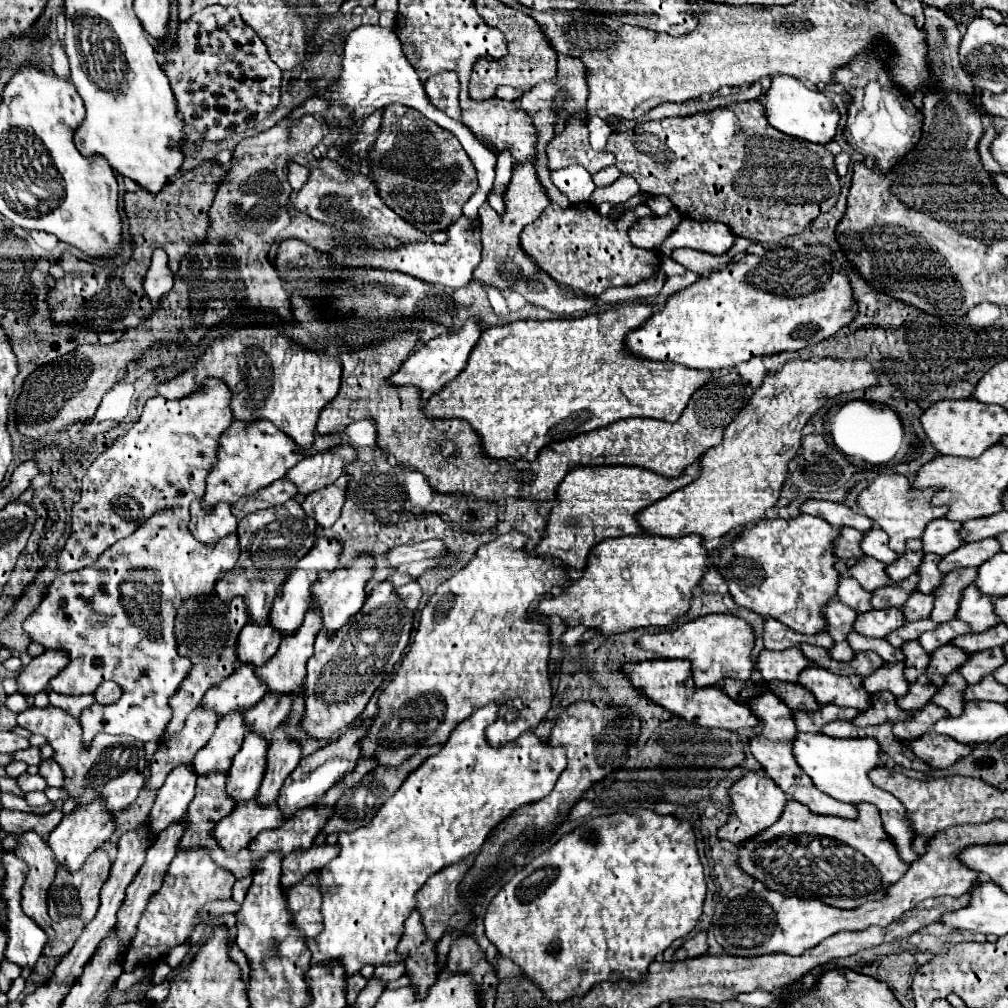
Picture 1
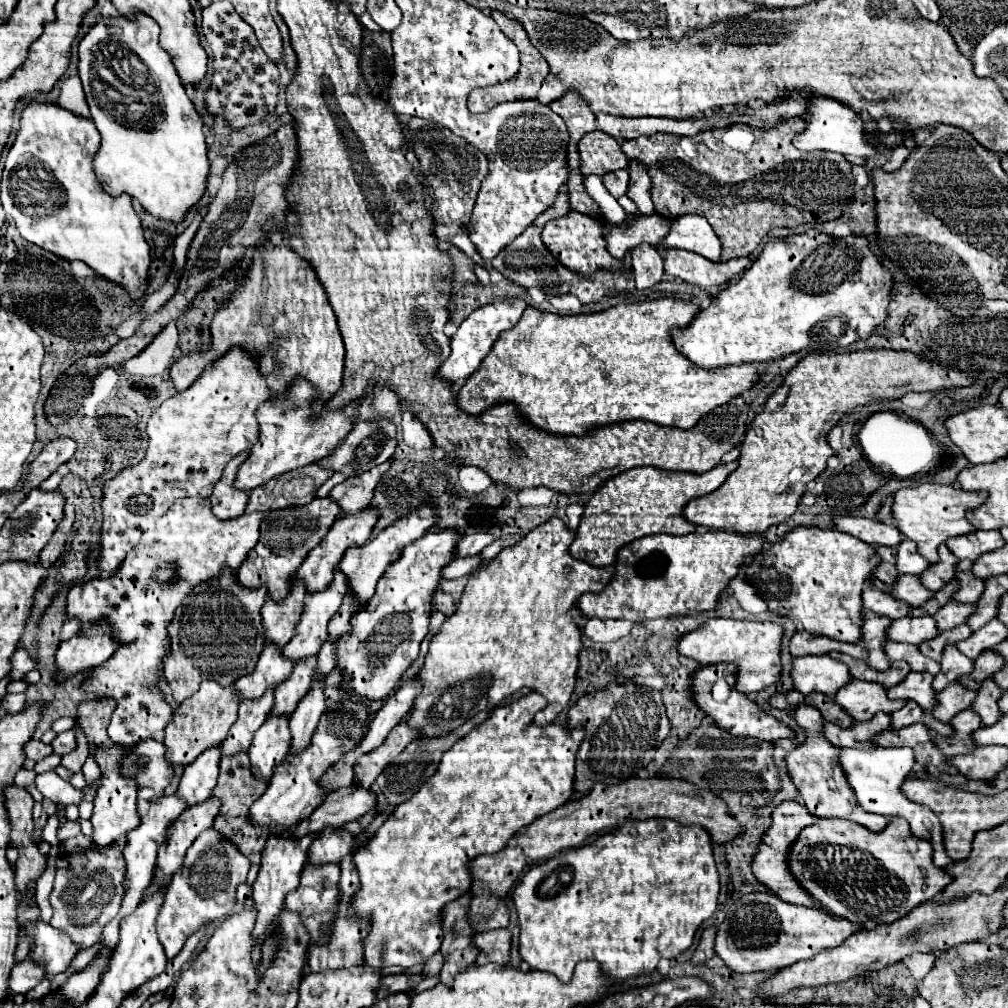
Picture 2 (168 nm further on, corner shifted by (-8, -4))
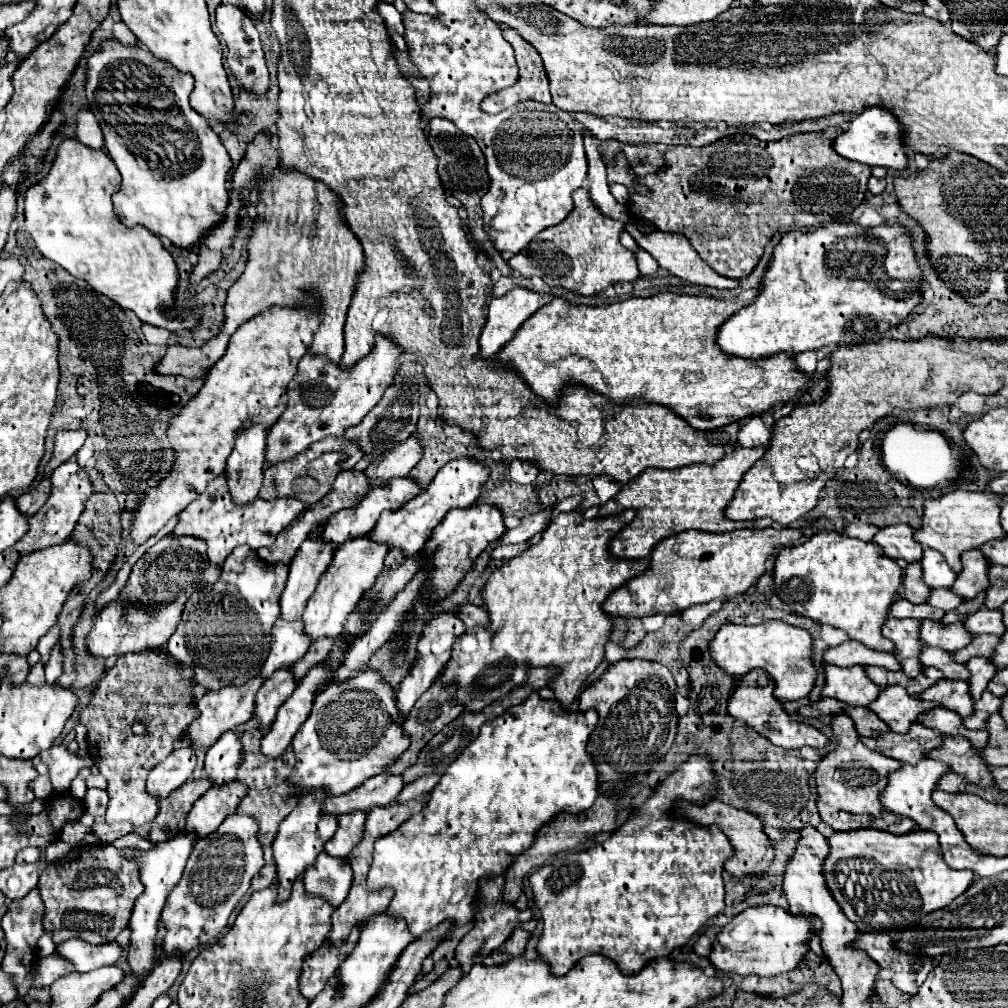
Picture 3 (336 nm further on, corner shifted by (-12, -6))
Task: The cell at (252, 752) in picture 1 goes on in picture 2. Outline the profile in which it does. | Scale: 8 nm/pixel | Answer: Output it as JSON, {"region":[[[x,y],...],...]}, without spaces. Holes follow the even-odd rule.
{"region":[[[270,717],[252,739],[248,749],[250,769],[254,777],[270,781],[276,765],[284,761],[290,751],[290,729],[286,717]]]}

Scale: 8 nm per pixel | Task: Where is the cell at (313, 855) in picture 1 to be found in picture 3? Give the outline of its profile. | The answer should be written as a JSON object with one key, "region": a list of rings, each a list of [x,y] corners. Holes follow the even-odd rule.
{"region":[[[354,811],[352,815],[342,815],[338,819],[336,833],[326,843],[326,853],[332,855],[332,857],[340,857],[340,859],[348,857],[348,853],[362,839],[364,821],[366,821],[366,813],[364,811]]]}

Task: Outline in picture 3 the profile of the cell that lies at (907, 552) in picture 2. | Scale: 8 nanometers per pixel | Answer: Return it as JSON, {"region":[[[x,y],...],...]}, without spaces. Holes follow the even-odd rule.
{"region":[[[924,549],[924,557],[922,557],[922,569],[924,569],[924,581],[930,587],[944,587],[950,589],[952,583],[956,581],[956,573],[948,567],[948,563],[944,561],[944,557],[934,551],[934,549]]]}

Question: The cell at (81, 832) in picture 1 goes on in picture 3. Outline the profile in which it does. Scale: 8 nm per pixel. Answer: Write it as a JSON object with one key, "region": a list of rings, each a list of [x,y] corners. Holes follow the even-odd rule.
{"region":[[[158,649],[118,657],[114,667],[100,679],[96,693],[80,713],[80,723],[88,729],[88,755],[108,779],[108,823],[128,821],[140,827],[152,823],[158,815],[158,799],[148,795],[146,777],[156,763],[162,763],[174,751],[174,743],[184,737],[188,723],[196,719],[192,687],[192,671],[184,671],[180,663],[172,661],[172,657],[164,657]],[[136,719],[148,727],[146,735],[132,731]],[[126,773],[130,775],[128,783],[122,779]]]}

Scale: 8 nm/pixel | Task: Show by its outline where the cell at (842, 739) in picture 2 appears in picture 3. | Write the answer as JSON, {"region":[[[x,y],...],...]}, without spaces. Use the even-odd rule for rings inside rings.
{"region":[[[918,723],[918,725],[912,725],[912,729],[904,735],[890,731],[878,739],[862,739],[862,743],[868,749],[874,749],[886,757],[916,765],[920,759],[926,757],[928,751],[932,751],[940,745],[942,737],[944,735],[940,731],[928,729]]]}

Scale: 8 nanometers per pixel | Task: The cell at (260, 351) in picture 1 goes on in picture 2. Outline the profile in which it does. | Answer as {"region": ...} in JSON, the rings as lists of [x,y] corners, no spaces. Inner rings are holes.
{"region":[[[278,243],[268,253],[254,249],[252,261],[244,281],[238,283],[238,289],[214,315],[212,343],[202,351],[180,357],[170,369],[172,383],[176,391],[186,391],[220,355],[232,347],[240,347],[252,355],[260,375],[266,377],[270,373],[270,399],[286,393],[302,377],[316,391],[310,409],[314,417],[320,417],[324,403],[342,389],[344,373],[344,343],[324,287],[316,279],[316,273],[312,273],[310,263],[286,247],[286,243]]]}

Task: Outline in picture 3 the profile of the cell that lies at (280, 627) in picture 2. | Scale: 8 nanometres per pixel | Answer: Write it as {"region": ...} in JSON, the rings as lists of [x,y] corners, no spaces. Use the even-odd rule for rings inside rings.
{"region":[[[320,527],[320,531],[312,531],[312,539],[306,539],[300,545],[300,551],[292,557],[286,589],[280,597],[282,619],[298,621],[302,617],[320,575],[326,571],[336,551],[336,543],[324,543],[324,539],[320,539],[322,529],[324,527]]]}

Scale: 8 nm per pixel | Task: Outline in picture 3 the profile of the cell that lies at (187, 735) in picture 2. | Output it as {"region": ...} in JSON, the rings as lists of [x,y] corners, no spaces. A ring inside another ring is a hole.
{"region":[[[254,677],[254,683],[248,681],[242,687],[224,687],[220,691],[210,691],[202,699],[198,699],[196,707],[200,709],[200,717],[196,721],[192,721],[188,727],[188,737],[192,741],[192,747],[210,747],[218,741],[218,737],[222,733],[246,723],[252,717],[254,697],[256,697],[256,691],[262,687],[262,683],[264,683],[264,679]]]}

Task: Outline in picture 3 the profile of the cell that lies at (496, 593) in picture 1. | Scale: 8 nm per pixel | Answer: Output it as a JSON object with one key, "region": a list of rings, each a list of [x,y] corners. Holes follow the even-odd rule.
{"region":[[[636,509],[622,511],[620,515],[584,519],[580,511],[560,513],[550,527],[542,533],[542,541],[510,559],[502,569],[496,569],[482,589],[482,597],[486,601],[486,609],[490,615],[488,629],[472,631],[476,647],[468,651],[462,643],[456,643],[452,651],[452,659],[444,669],[444,679],[450,683],[458,679],[456,703],[460,703],[466,711],[482,711],[490,703],[498,701],[502,695],[512,691],[516,685],[524,683],[530,667],[558,667],[560,675],[550,683],[556,699],[564,709],[572,705],[578,691],[586,685],[588,677],[594,669],[604,661],[604,645],[612,633],[612,619],[604,613],[604,599],[622,587],[628,579],[644,573],[650,567],[648,559],[616,559],[610,553],[610,539],[620,533],[632,519],[636,517]]]}

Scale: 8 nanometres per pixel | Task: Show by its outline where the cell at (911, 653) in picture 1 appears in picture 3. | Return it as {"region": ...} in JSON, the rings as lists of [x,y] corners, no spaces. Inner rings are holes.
{"region":[[[974,657],[966,663],[966,667],[970,669],[972,677],[970,677],[970,693],[972,697],[978,701],[982,697],[982,693],[986,691],[988,683],[992,681],[992,675],[996,675],[996,667],[992,667],[992,663],[984,657]]]}

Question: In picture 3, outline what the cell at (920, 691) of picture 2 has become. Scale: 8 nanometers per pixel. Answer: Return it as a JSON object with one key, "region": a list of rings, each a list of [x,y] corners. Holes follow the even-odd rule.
{"region":[[[942,679],[918,697],[924,701],[934,701],[942,707],[950,707],[960,717],[970,717],[974,713],[974,699],[970,697],[970,687],[966,681]]]}

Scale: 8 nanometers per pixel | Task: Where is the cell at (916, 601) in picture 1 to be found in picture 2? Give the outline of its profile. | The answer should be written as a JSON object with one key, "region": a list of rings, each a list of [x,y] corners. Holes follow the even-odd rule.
{"region":[[[950,601],[946,603],[944,607],[940,607],[932,617],[936,619],[936,625],[940,631],[944,629],[952,629],[956,625],[962,625],[964,619],[974,611],[972,605],[964,605],[964,603],[956,603],[956,601]]]}

